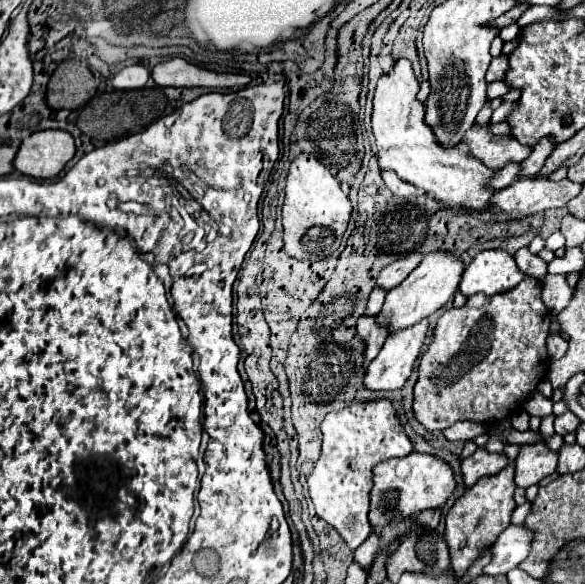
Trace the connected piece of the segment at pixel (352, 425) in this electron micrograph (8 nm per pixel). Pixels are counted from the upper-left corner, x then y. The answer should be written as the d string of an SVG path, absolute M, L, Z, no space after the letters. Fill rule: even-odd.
M364 401L346 405L344 409L328 413L322 423L322 451L308 475L308 493L316 515L330 523L346 541L350 551L356 551L370 535L368 507L372 487L372 467L390 457L412 453L412 443L394 413L392 401Z

